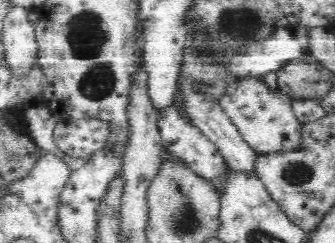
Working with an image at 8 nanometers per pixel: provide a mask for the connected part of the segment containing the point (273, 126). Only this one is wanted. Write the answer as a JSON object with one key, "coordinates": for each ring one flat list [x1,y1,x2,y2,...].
{"coordinates":[[256,77,240,78,229,86,228,92,218,100,222,110,231,118,239,129,242,139,259,155,277,155,300,149,304,142,304,126,293,113,291,100,280,91,272,92,265,83,258,82]]}

